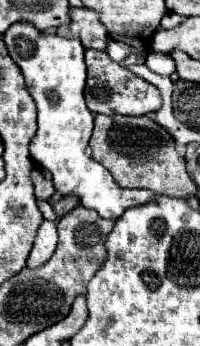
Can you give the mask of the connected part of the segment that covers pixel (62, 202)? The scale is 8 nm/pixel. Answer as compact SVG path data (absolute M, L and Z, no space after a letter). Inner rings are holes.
M72 196L72 198L60 198L60 200L52 202L52 208L54 208L54 212L58 214L58 218L62 218L62 216L68 214L76 204L78 204L78 200Z

